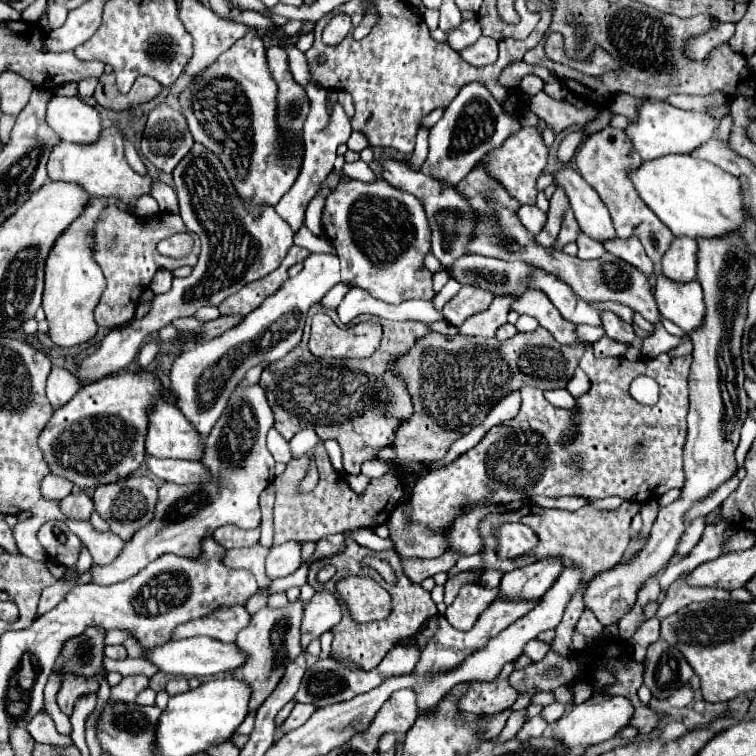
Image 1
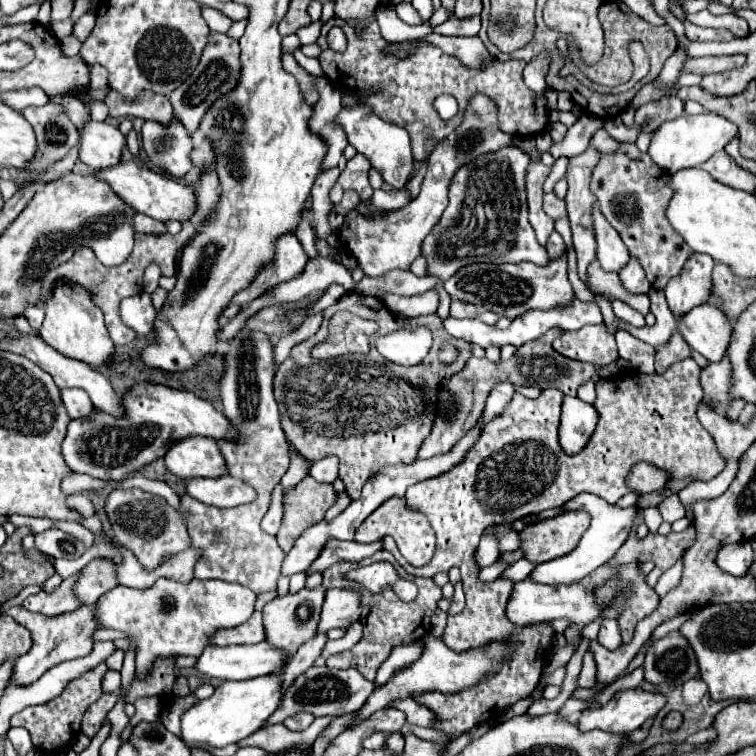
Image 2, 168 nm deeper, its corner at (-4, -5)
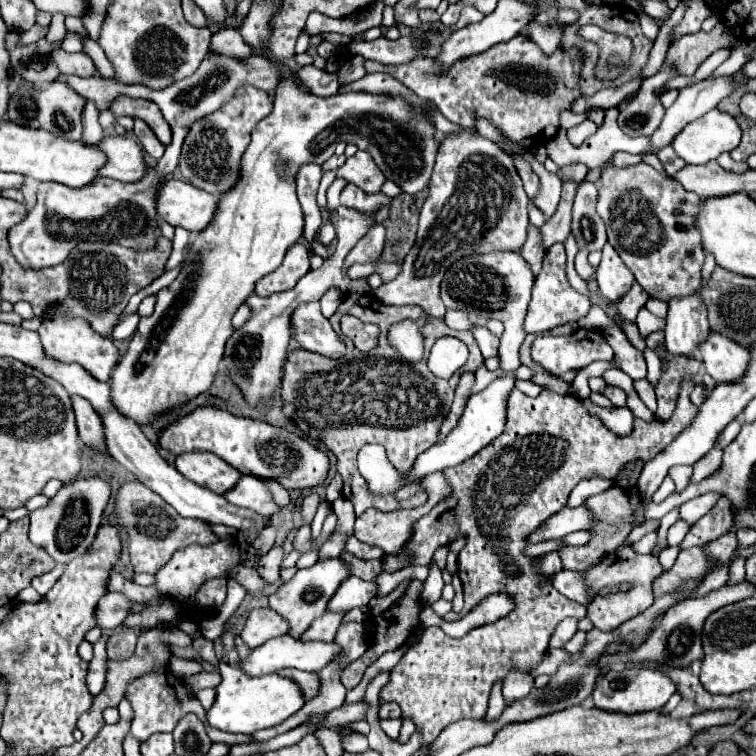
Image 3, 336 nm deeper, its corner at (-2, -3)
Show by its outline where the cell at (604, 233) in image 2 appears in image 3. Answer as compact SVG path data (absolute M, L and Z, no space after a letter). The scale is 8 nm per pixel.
M607 243L603 247L601 265L597 267L597 283L603 297L615 305L631 289L633 281L633 273L627 269L627 265L623 265L621 257Z

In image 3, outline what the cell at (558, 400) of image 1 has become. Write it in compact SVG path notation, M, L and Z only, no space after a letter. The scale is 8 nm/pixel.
M583 399L585 407L589 413L595 413L601 417L601 421L605 423L605 427L609 431L613 431L619 437L625 437L631 433L633 429L633 413L629 411L629 407L615 407L615 409L599 409L595 407L589 399Z

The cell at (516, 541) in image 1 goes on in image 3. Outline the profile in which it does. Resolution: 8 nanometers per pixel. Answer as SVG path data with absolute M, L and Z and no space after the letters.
M683 381L681 395L677 399L675 413L669 421L653 421L645 423L641 419L635 419L633 433L629 437L615 437L596 415L590 415L582 406L582 401L574 395L559 395L553 391L541 391L539 397L531 399L523 395L519 389L513 389L507 401L507 429L487 447L483 447L477 455L471 459L445 469L445 477L449 485L453 487L453 495L443 499L439 507L443 509L439 515L429 513L421 521L415 523L409 547L415 553L413 565L429 565L431 551L435 551L441 545L451 543L453 539L465 537L465 547L459 551L459 577L465 591L465 607L461 613L447 613L443 619L455 621L463 615L467 615L477 603L481 603L487 595L505 591L513 597L515 609L507 617L481 625L473 631L469 631L461 639L453 639L445 635L439 627L427 627L423 629L419 643L409 647L401 661L391 669L389 683L381 689L381 701L397 701L401 705L403 717L411 717L415 725L421 729L425 743L429 745L435 741L435 737L453 721L459 719L483 719L487 713L487 701L491 693L491 685L497 679L503 679L511 667L519 667L521 671L533 669L545 655L547 643L557 627L565 617L579 617L583 619L587 609L579 603L573 603L571 599L563 597L559 591L551 589L551 585L543 587L543 581L547 581L547 575L539 573L539 559L525 555L525 547L529 543L529 535L535 533L549 517L559 513L573 491L573 487L585 479L585 477L607 477L615 479L619 469L635 459L653 459L659 451L663 451L695 417L697 407L691 403L689 393L693 391L691 381Z

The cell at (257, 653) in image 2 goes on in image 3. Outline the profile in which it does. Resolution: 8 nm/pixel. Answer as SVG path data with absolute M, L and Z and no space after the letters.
M281 635L281 637L269 639L261 647L253 649L251 655L247 657L247 661L243 661L241 669L245 673L251 673L251 675L275 673L275 671L285 669L285 667L293 667L293 669L307 671L307 673L319 673L323 669L323 665L329 665L331 661L335 661L335 657L339 657L339 653L341 653L341 649L339 649L339 645L335 645L335 641L331 641L331 643L325 643L325 641L301 641L301 639L295 639L291 635Z

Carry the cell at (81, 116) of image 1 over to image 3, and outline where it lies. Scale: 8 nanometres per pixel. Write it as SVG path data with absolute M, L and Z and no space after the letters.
M105 137L99 147L107 155L107 165L101 169L103 177L135 183L147 175L143 151L131 137Z

